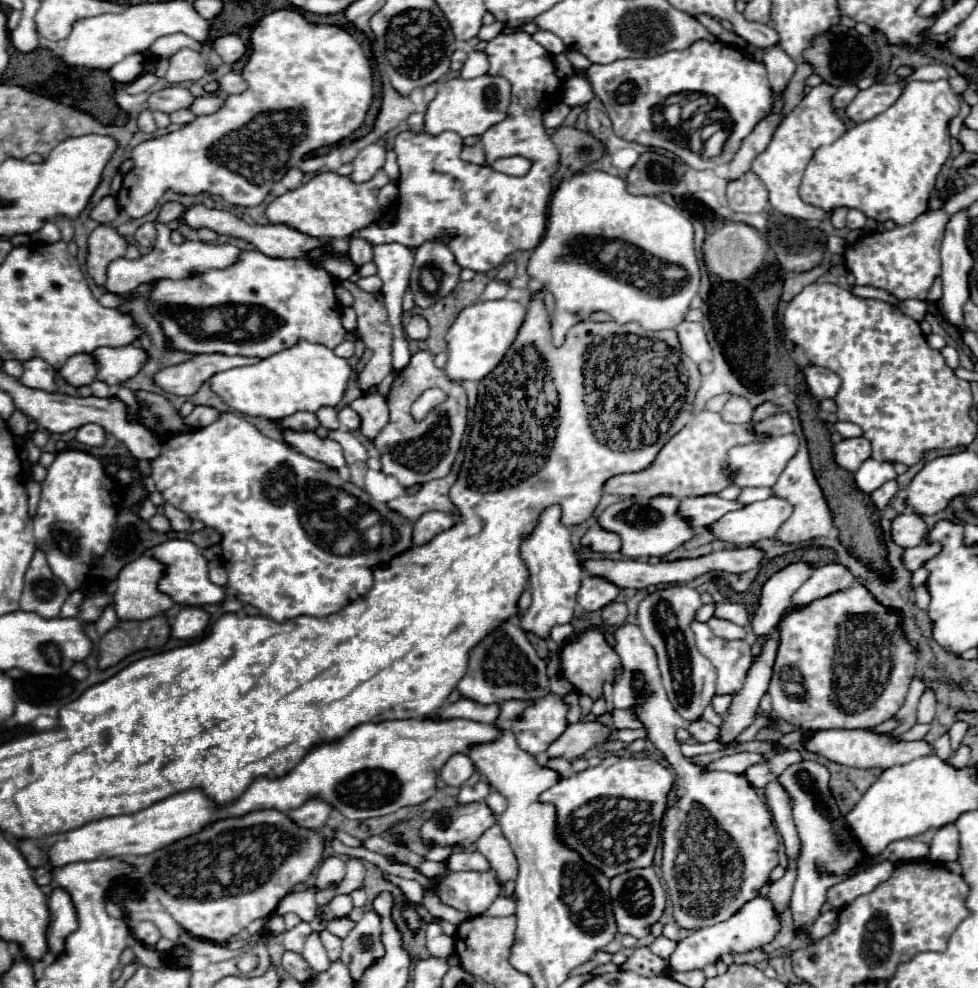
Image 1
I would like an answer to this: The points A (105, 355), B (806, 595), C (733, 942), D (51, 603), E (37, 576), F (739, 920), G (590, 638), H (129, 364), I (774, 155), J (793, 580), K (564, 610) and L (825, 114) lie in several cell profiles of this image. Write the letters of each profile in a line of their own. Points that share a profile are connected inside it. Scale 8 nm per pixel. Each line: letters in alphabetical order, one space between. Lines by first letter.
A H
B
C F
D E
G
I L
J
K

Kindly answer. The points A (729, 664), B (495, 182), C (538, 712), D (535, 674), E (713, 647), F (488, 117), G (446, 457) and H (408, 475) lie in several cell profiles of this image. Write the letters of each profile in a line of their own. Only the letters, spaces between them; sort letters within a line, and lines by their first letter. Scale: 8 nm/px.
A E
B
C
D
F
G H

